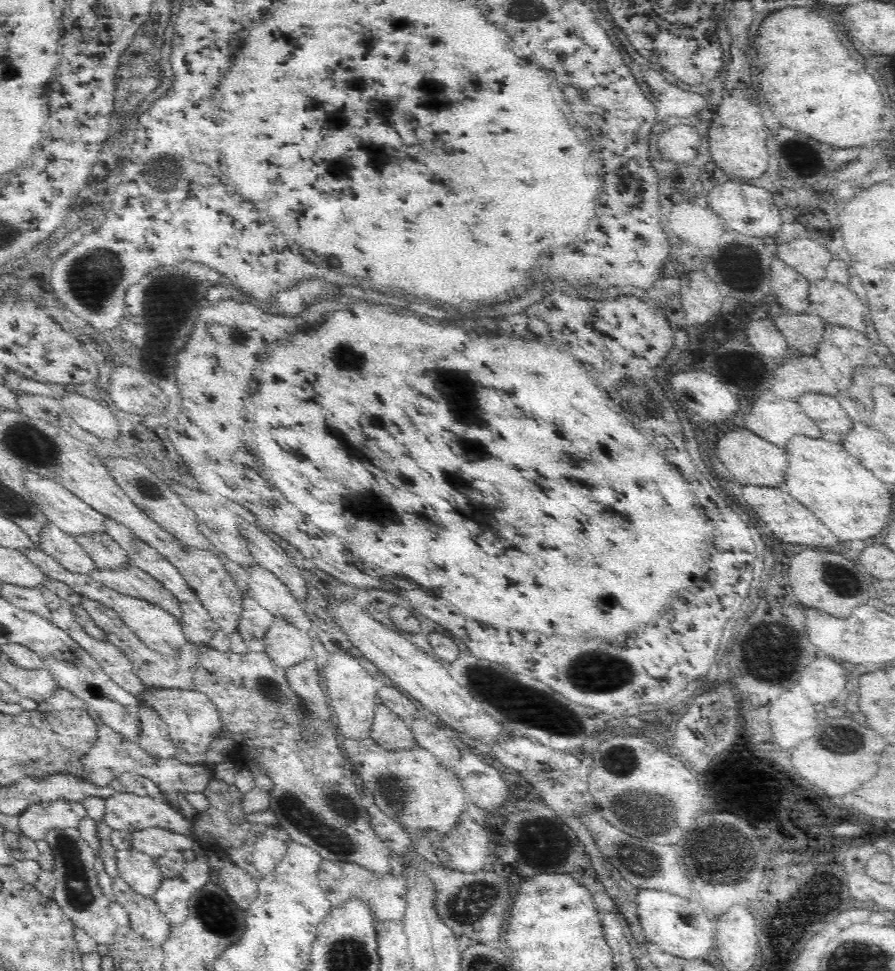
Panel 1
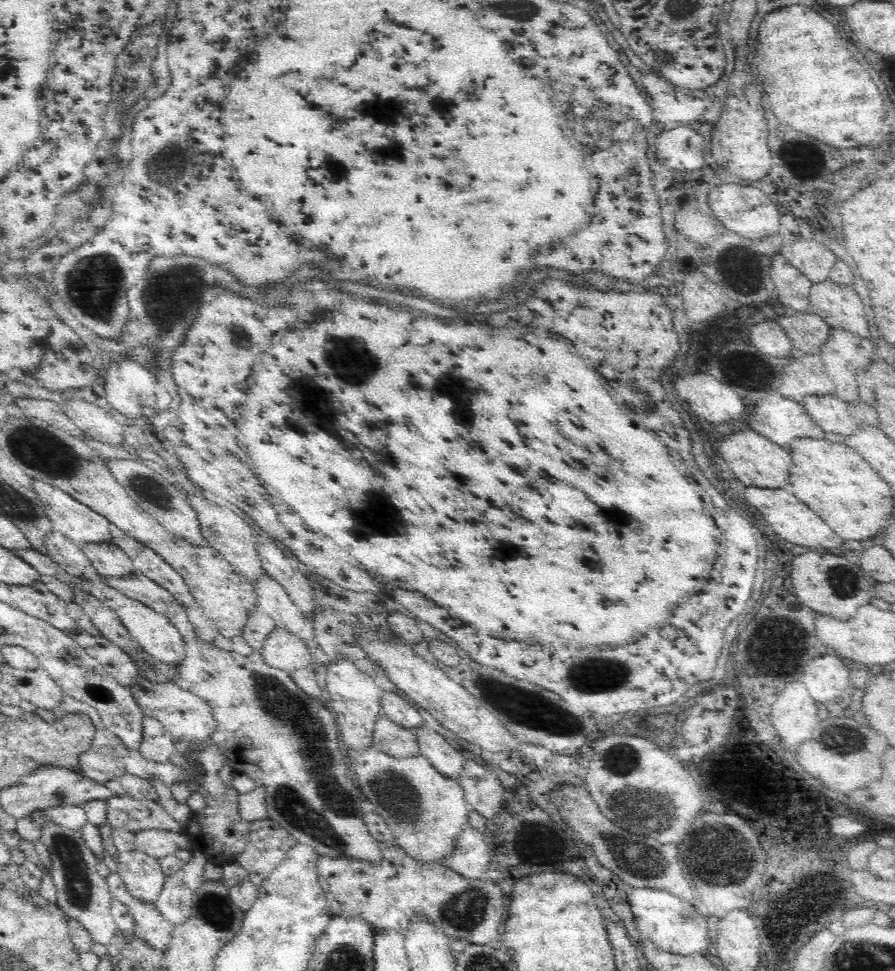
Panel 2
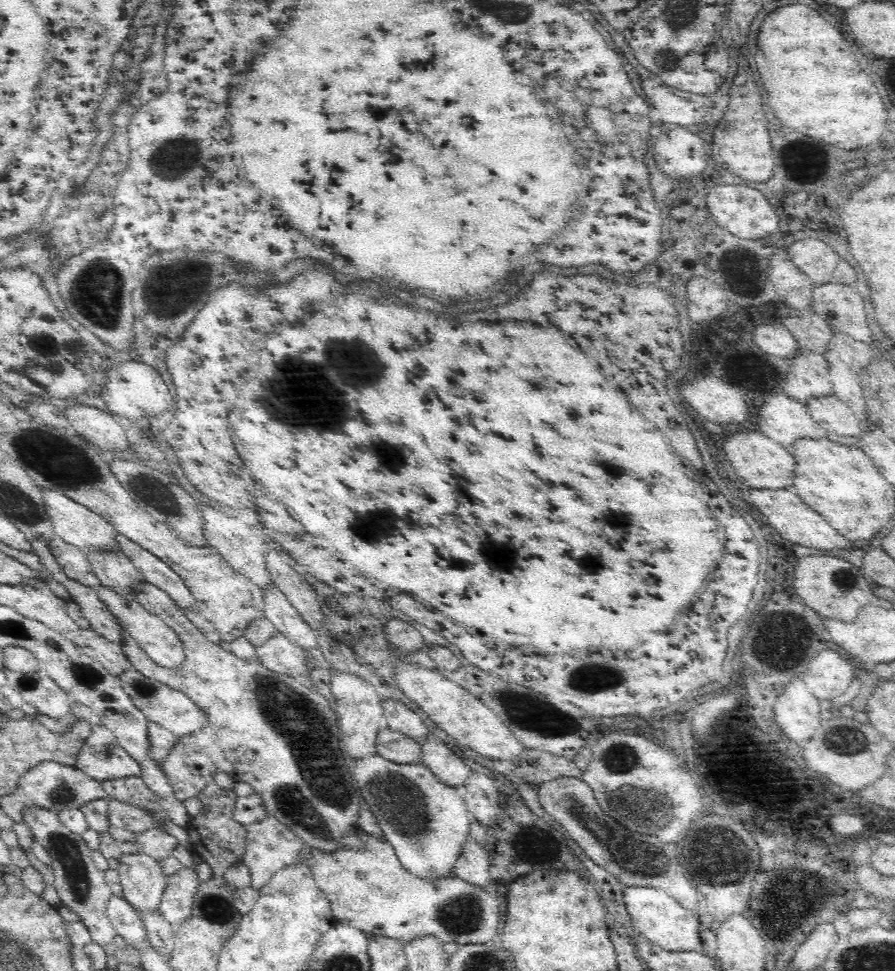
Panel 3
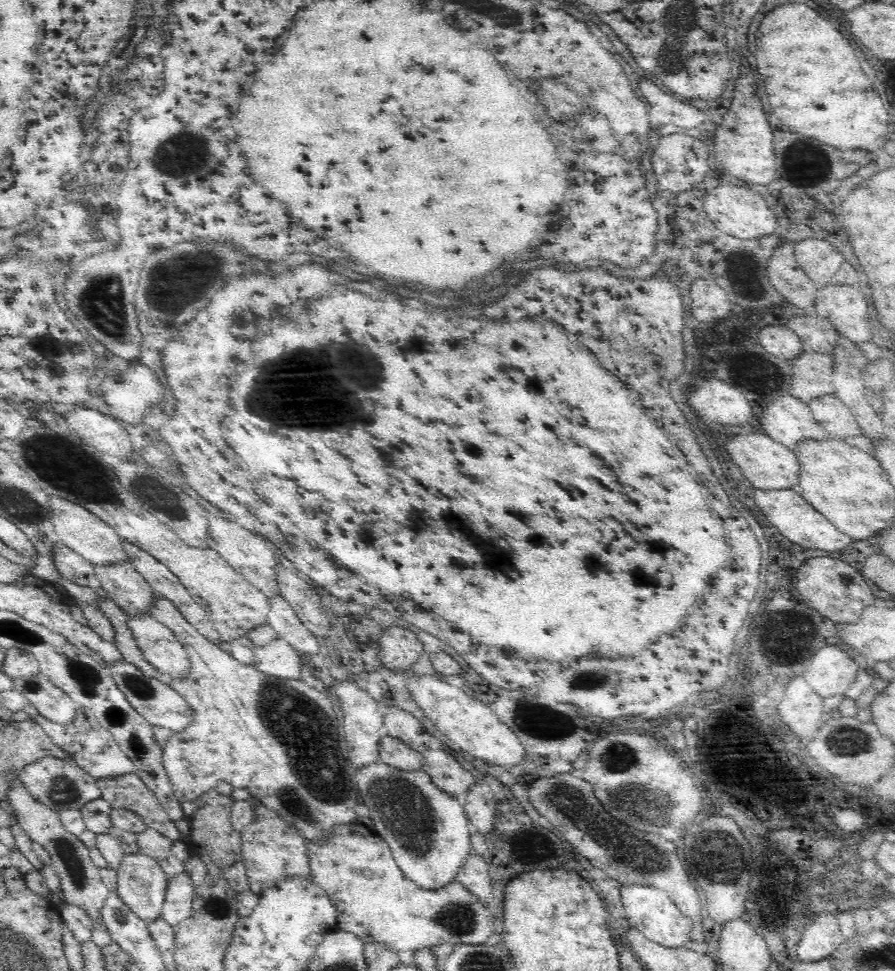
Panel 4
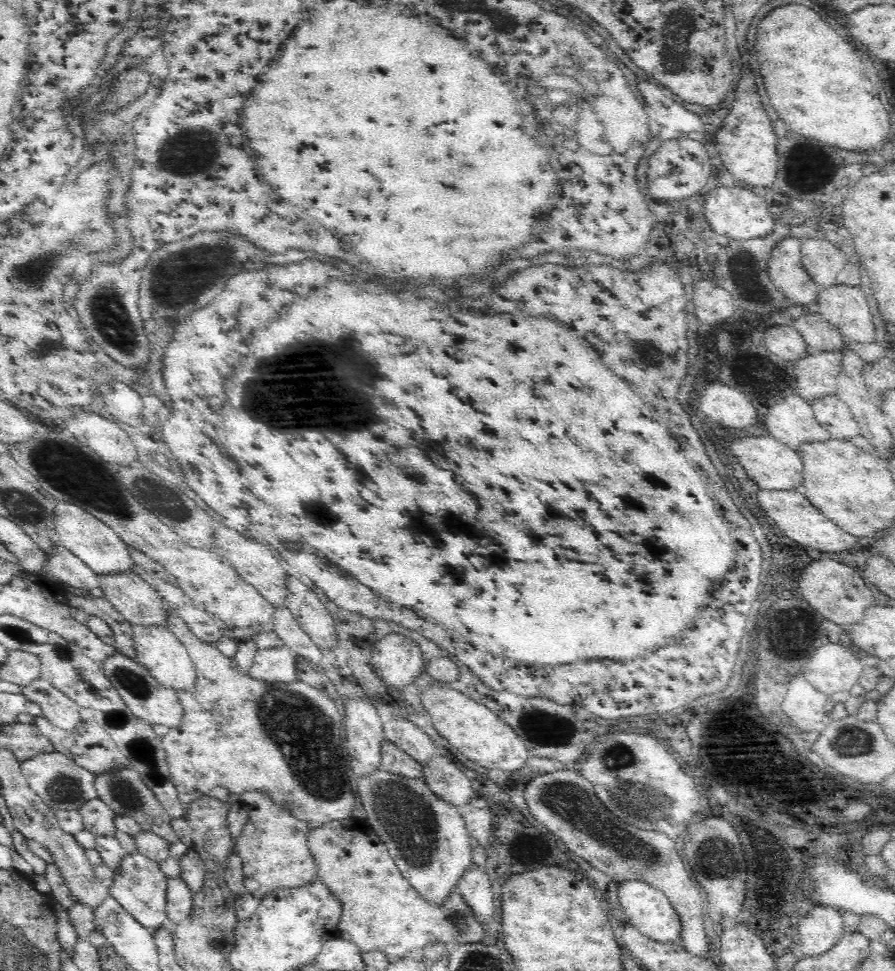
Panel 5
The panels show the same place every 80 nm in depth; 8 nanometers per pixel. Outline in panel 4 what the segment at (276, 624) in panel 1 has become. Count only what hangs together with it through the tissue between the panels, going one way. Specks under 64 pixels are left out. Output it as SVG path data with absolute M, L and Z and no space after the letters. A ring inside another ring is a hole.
M276 637L264 646L255 647L254 665L267 675L299 679L302 664L298 651L283 638Z

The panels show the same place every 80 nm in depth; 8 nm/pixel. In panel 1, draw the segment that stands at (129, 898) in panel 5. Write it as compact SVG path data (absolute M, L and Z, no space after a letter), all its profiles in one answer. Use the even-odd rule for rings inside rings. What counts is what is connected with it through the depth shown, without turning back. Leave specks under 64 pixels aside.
M134 847L131 849L116 849L115 857L119 876L122 877L138 893L154 896L162 881L161 869L157 859L140 852Z

